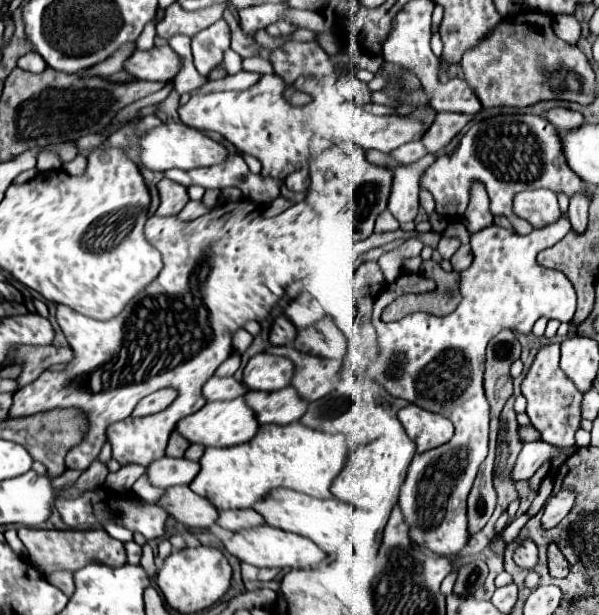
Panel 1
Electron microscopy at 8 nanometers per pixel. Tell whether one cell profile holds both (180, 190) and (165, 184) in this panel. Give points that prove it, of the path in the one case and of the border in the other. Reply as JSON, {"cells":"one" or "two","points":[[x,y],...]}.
{"cells":"one","points":[[172,190]]}

